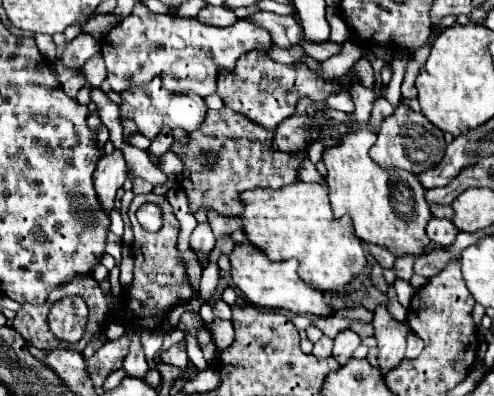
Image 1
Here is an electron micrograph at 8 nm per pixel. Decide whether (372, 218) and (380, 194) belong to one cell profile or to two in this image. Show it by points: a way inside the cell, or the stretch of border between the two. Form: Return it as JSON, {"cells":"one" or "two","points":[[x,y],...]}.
{"cells":"one","points":[[373,219]]}

